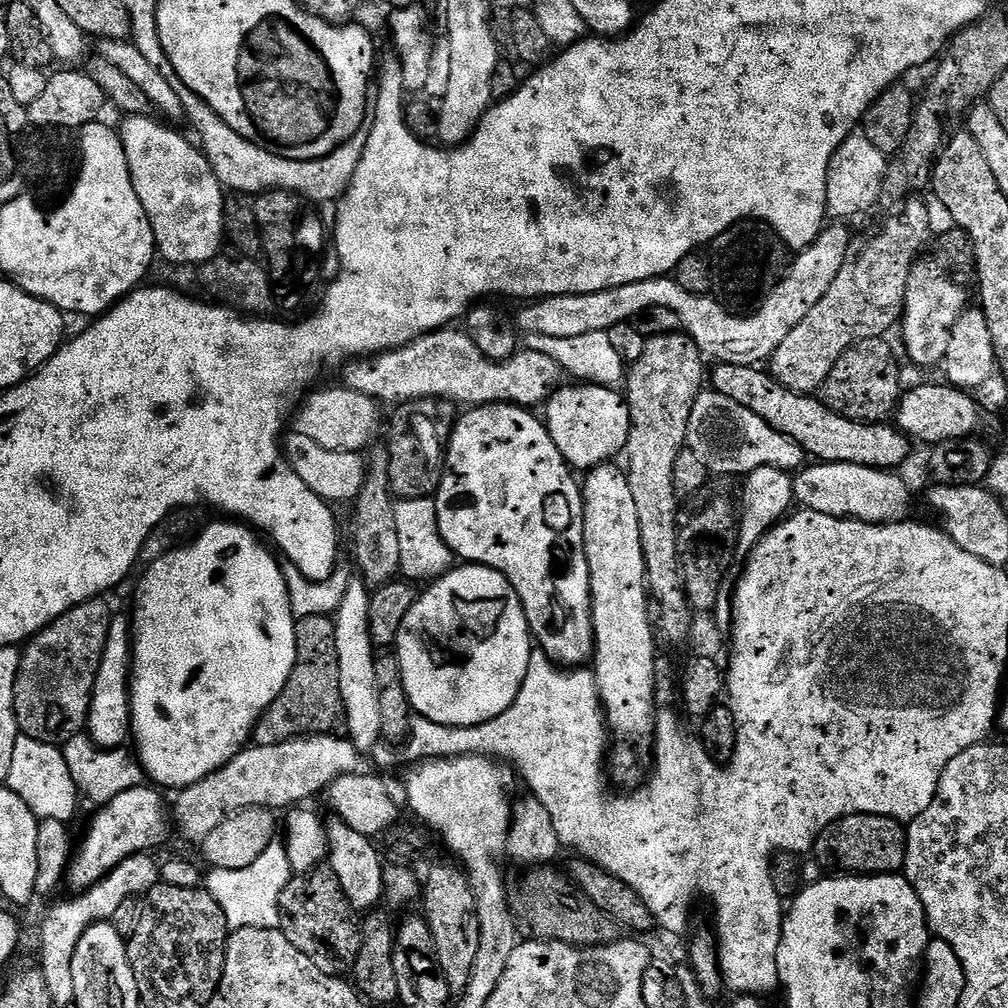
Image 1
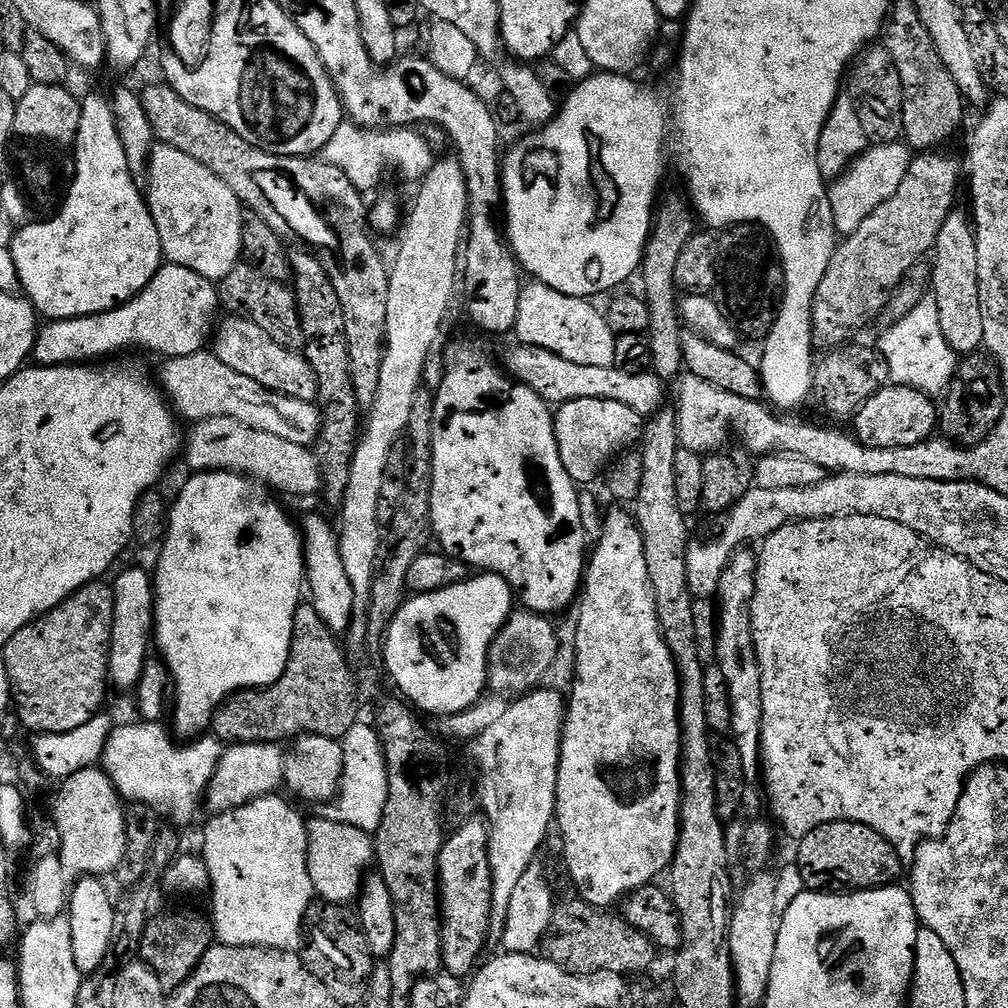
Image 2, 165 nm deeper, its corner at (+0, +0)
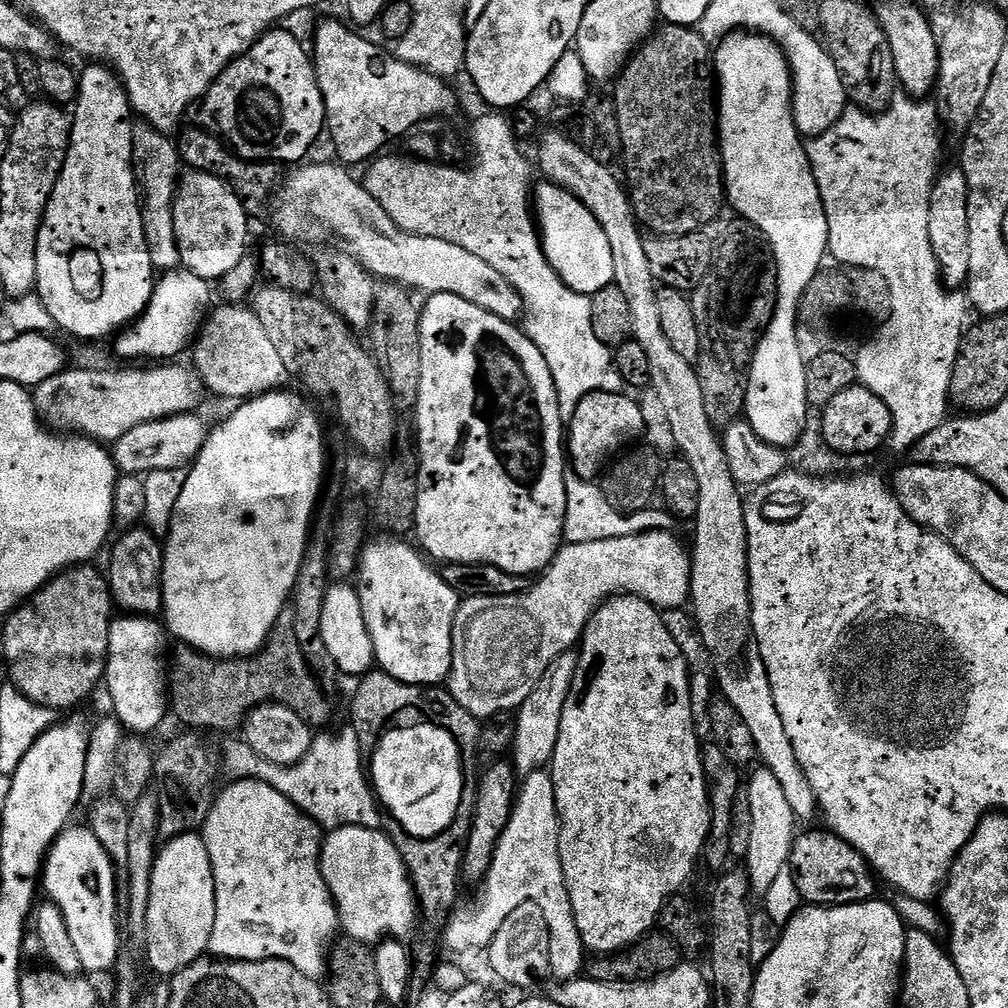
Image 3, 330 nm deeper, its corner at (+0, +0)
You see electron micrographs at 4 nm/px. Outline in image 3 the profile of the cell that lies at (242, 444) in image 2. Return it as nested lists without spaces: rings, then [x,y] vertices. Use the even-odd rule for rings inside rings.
[[[200,414],[167,416],[164,420],[142,422],[134,426],[134,430],[126,430],[122,438],[114,441],[110,448],[112,460],[116,464],[117,473],[126,476],[147,474],[154,470],[188,468],[202,450],[209,433],[209,425],[204,425]]]

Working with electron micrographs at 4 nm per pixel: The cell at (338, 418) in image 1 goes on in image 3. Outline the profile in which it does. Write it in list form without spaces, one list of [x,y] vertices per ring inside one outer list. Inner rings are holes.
[[[172,362],[167,366],[120,366],[124,368],[114,370],[69,367],[54,374],[54,378],[46,378],[46,382],[34,389],[36,410],[41,421],[53,429],[114,442],[142,422],[192,414],[199,409],[196,407],[206,397],[204,383],[191,367],[179,368],[178,365]]]

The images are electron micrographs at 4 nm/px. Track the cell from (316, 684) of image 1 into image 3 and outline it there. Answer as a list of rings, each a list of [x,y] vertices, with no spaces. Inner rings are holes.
[[[291,611],[282,613],[263,649],[254,656],[213,658],[197,648],[180,646],[177,649],[171,653],[168,669],[170,712],[182,723],[189,724],[192,727],[189,729],[204,730],[200,728],[212,728],[215,724],[239,729],[248,714],[262,704],[281,704],[294,710],[313,730],[323,729],[323,724],[332,716],[332,704],[320,689],[321,681],[302,654],[298,638],[294,638]]]

